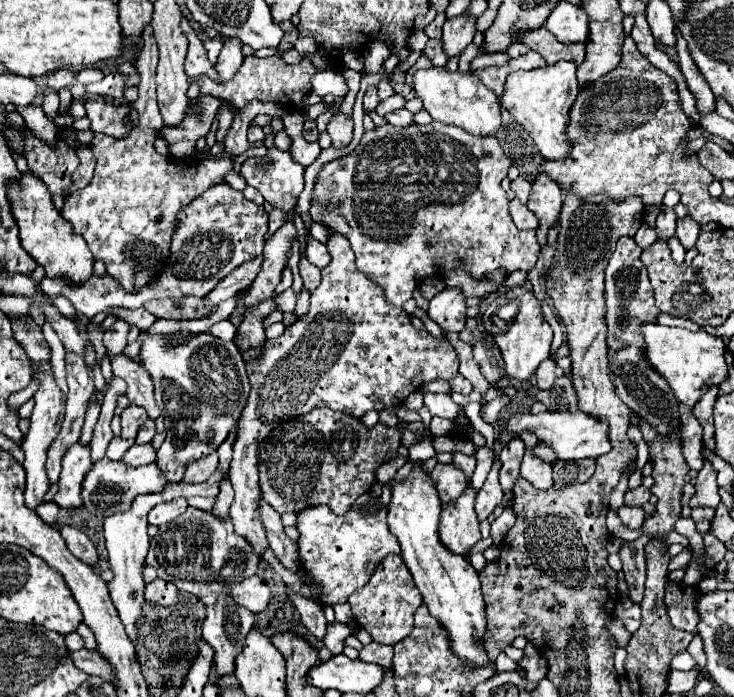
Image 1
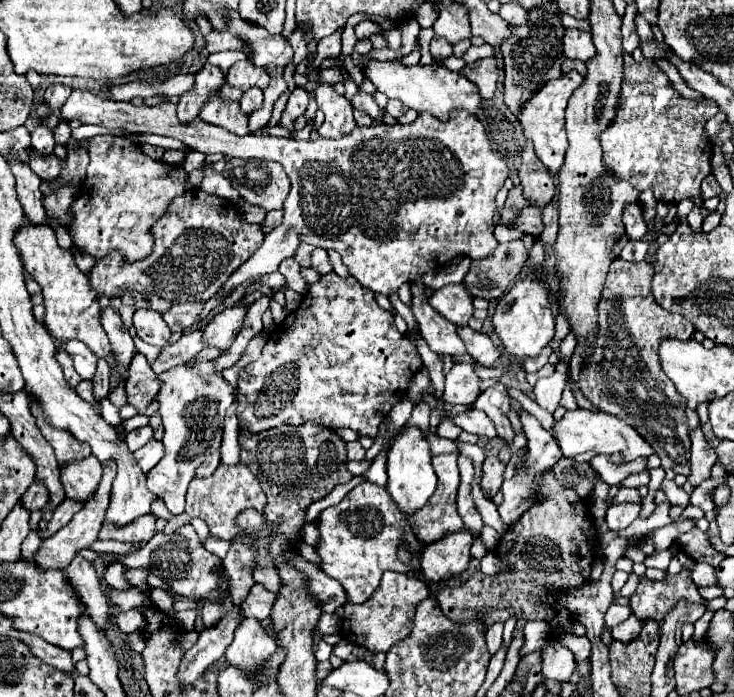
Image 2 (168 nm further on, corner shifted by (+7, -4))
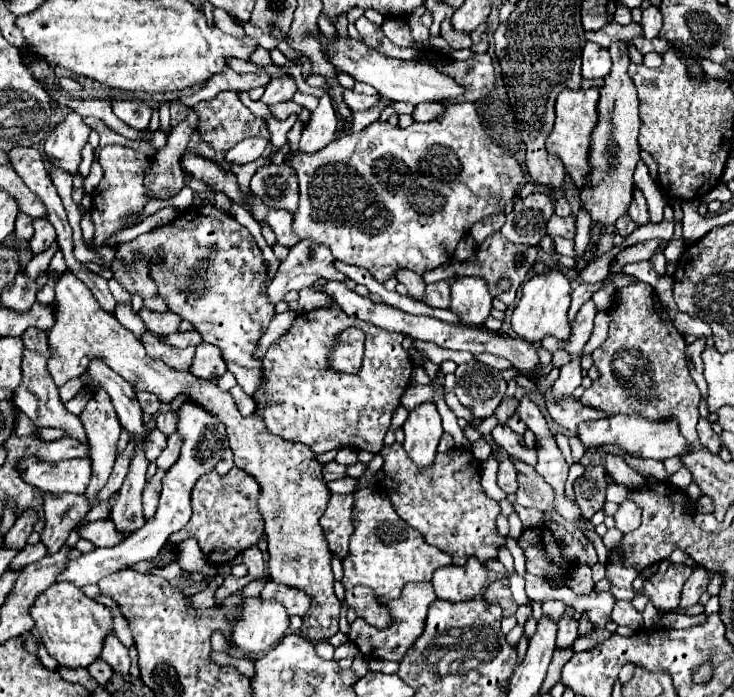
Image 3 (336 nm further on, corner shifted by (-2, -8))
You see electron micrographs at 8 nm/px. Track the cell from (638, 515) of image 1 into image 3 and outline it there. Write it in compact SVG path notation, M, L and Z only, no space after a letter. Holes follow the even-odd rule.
M626 500L620 504L618 512L614 514L614 520L616 520L616 528L620 532L632 532L640 526L640 516L642 516L642 510L632 502L632 500Z

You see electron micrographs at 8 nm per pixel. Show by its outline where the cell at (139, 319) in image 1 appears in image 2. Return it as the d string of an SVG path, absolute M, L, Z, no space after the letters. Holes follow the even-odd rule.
M139 308L133 316L133 326L137 330L137 336L153 346L165 346L171 338L171 330L165 324L165 320L161 318L159 312L155 310L147 310L147 308Z

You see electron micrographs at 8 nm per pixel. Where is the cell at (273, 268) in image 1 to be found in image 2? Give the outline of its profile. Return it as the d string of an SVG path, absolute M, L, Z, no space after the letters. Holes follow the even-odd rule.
M233 306L217 314L203 330L203 344L225 352L233 344L239 330L243 328L245 312L247 312L245 306Z

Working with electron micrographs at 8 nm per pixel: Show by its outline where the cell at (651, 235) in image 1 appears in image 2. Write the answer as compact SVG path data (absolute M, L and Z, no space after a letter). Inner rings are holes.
M629 204L629 208L625 208L623 224L631 240L641 240L647 234L647 226L643 220L643 208L639 204Z

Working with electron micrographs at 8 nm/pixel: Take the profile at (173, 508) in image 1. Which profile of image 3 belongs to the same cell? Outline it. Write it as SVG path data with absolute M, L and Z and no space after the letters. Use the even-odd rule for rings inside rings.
M98 520L98 522L84 524L80 528L80 534L82 538L90 540L94 546L116 546L130 536L126 532L120 532L112 520Z

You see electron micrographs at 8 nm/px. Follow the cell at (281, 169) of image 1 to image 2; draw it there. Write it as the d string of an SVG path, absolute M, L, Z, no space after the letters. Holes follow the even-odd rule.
M229 158L223 176L239 192L239 196L265 210L283 208L289 194L289 176L277 162Z

